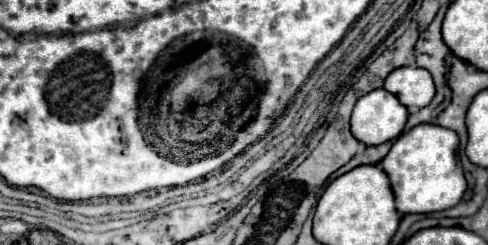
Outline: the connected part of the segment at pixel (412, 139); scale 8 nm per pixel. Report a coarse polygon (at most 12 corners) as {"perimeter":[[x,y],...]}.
{"perimeter":[[413,127],[381,161],[401,215],[465,193],[455,131]]}

